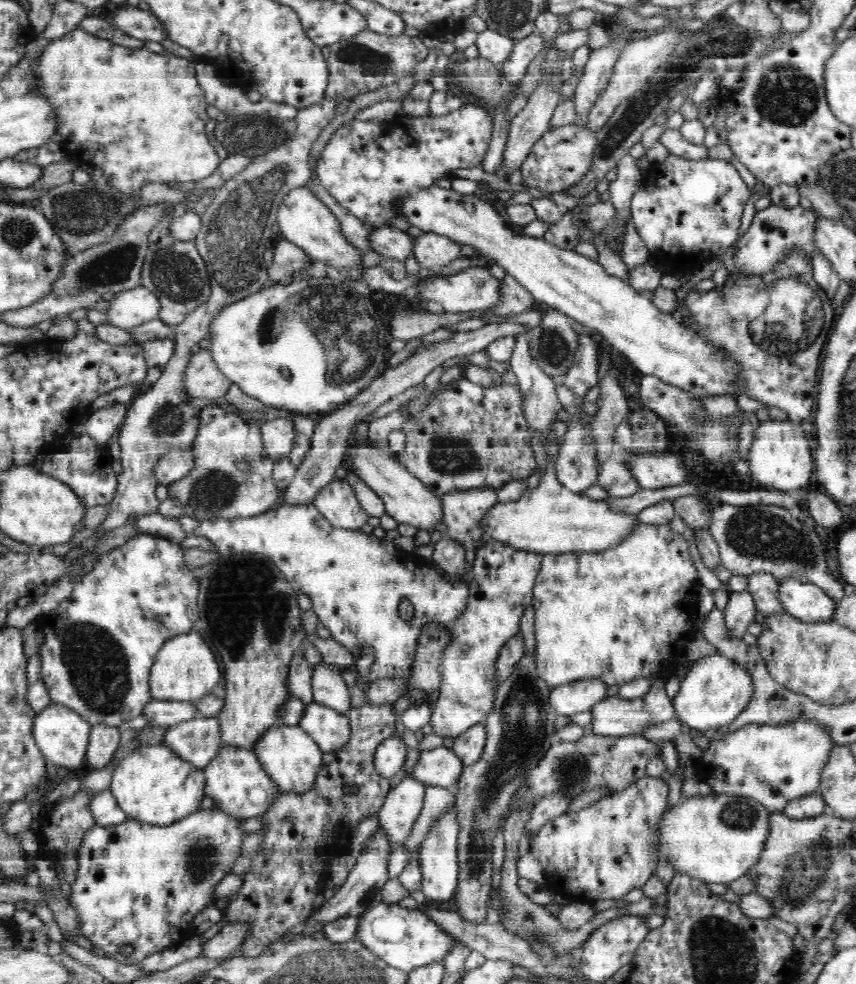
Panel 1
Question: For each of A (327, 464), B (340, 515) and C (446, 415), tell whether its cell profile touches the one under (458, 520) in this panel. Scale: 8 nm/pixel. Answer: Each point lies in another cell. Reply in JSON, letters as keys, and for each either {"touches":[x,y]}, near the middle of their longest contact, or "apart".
{"A":"apart","B":"apart","C":{"touches":[467,490]}}

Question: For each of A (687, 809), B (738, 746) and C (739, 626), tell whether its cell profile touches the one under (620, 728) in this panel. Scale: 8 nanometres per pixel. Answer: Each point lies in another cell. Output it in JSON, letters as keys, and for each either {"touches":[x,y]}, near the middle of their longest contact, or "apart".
{"A":"apart","B":"apart","C":"apart"}

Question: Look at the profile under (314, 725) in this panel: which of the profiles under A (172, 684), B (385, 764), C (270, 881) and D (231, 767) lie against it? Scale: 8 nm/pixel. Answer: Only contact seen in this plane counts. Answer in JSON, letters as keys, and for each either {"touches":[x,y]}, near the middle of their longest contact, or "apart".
{"A":"apart","B":"apart","C":{"touches":[348,740]},"D":"apart"}

